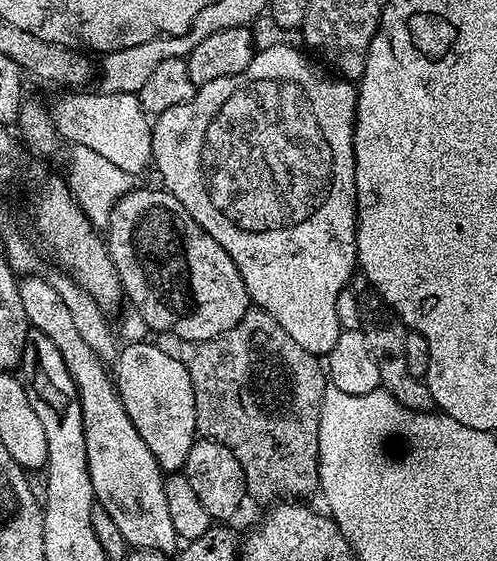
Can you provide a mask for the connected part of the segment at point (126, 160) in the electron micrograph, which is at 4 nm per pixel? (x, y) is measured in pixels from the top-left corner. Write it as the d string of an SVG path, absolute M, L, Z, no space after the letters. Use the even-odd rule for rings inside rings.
M78 90L78 92L74 95L68 94L66 96L60 97L53 105L49 107L49 116L52 119L52 124L56 128L57 135L64 141L67 141L68 144L76 144L87 146L90 150L97 151L98 154L102 156L102 158L107 158L114 166L121 167L122 170L126 171L127 173L132 174L133 176L139 176L147 167L148 169L151 167L152 161L152 152L153 152L153 134L152 134L152 127L149 115L141 106L141 102L139 100L139 95L137 93L132 92L106 92L103 90L95 90L96 92L88 93L88 92L80 92L84 90Z

